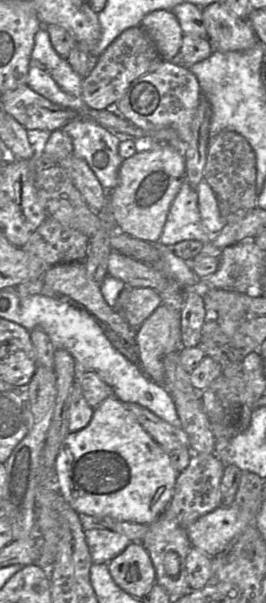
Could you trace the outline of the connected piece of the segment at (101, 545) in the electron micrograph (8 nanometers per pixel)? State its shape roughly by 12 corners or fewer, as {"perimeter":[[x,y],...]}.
{"perimeter":[[85,528],[96,564],[108,564],[131,543],[107,528]]}

